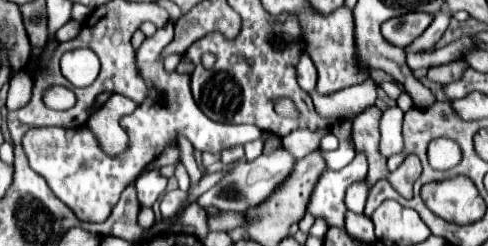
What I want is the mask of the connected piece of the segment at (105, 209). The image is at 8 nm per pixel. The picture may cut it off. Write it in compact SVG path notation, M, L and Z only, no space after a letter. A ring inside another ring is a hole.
M173 20L159 28L153 36L135 52L135 64L139 76L147 86L147 98L137 106L133 114L120 121L127 130L129 144L117 154L109 156L101 150L95 134L87 128L31 128L23 136L23 150L29 158L29 166L41 174L51 186L53 194L63 200L79 220L103 222L111 214L113 206L119 202L121 192L131 184L137 174L155 158L159 158L177 136L185 136L197 152L219 154L225 148L247 144L261 138L261 130L255 126L227 126L209 120L201 108L195 104L191 94L191 78L181 74L171 74L163 66L163 48L173 40ZM159 150L159 152L157 152Z

